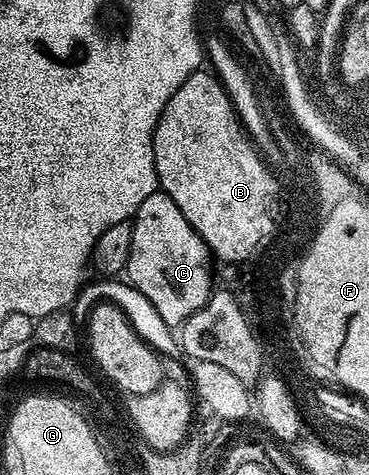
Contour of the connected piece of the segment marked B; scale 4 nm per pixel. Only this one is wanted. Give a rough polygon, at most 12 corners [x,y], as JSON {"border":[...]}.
{"border":[[215,72],[154,131],[156,180],[217,262],[270,227],[276,177]]}

